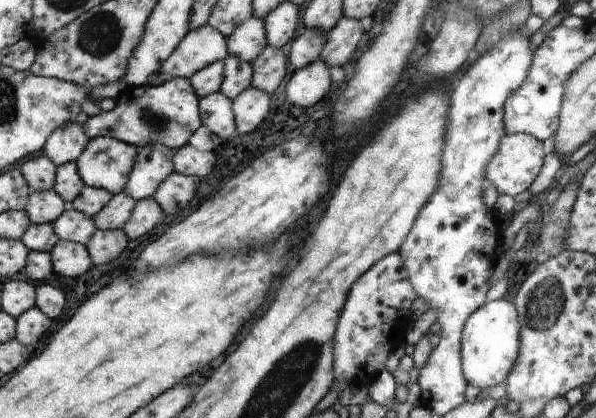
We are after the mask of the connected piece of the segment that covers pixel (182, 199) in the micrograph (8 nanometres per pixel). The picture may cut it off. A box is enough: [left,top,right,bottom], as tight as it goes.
[154,170,195,214]

